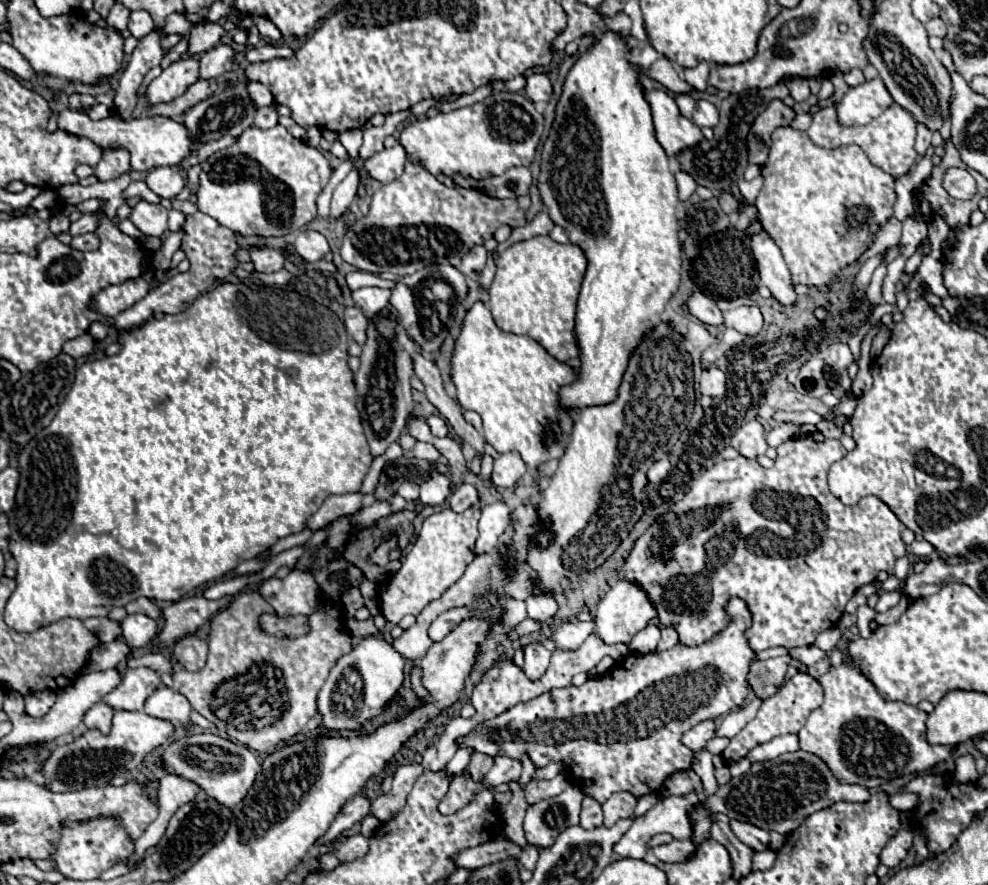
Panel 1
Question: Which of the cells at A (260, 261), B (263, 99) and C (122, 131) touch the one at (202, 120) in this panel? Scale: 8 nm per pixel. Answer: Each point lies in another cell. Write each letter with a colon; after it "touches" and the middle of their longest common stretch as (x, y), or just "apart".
A: apart
B: touches (250, 96)
C: touches (187, 132)

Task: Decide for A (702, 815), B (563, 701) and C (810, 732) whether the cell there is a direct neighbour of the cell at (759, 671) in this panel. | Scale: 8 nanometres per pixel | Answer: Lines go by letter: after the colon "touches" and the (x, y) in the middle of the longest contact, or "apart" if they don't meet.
A: apart
B: touches (746, 678)
C: apart

